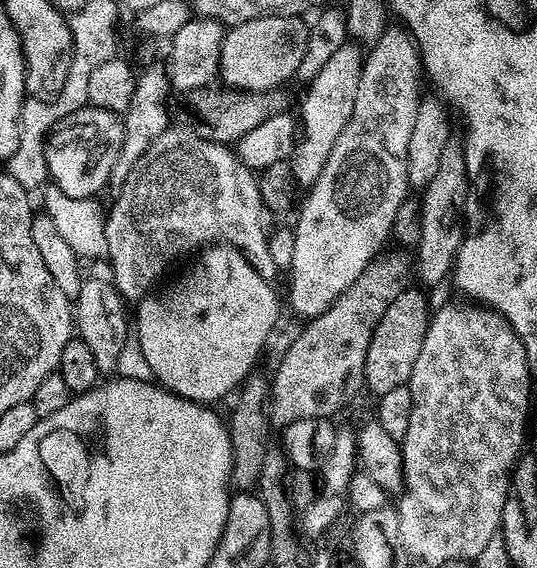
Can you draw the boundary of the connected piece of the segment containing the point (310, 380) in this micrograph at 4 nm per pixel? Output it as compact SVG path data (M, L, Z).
M395 248L392 254L387 253L380 253L374 258L365 272L361 272L361 276L357 276L357 280L353 280L353 284L349 284L349 288L345 288L345 292L341 292L341 296L337 296L337 300L333 300L325 312L321 312L321 316L310 319L304 325L279 366L274 367L274 376L271 376L269 386L269 422L274 429L276 427L277 430L282 430L300 420L334 419L334 414L345 409L358 396L359 389L364 389L365 352L369 350L373 328L377 328L381 316L385 316L385 308L389 308L389 304L393 304L393 300L397 300L397 296L408 289L407 277L410 279L413 274L413 258L410 253L399 248Z

